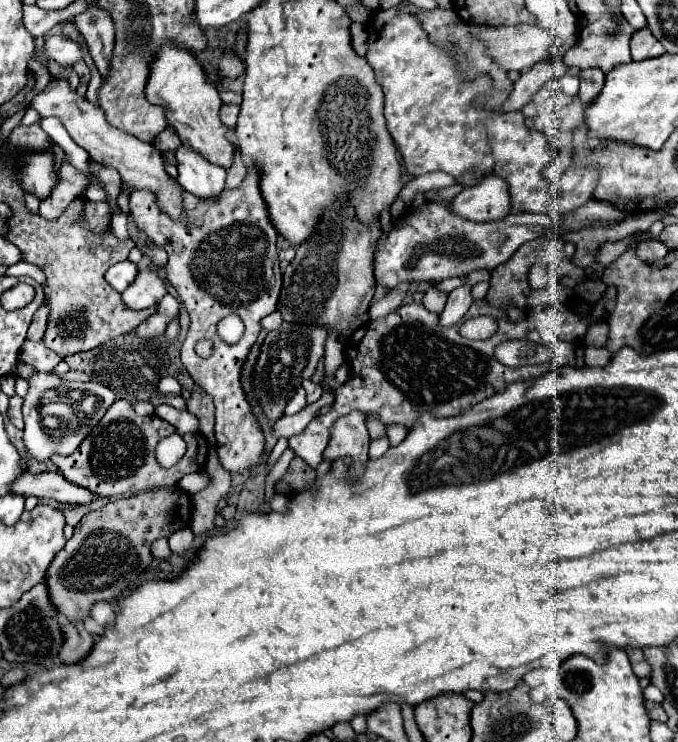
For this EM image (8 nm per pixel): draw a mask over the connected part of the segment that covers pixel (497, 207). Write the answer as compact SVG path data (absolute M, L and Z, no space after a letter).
M488 176L476 186L464 188L452 202L450 208L458 212L466 212L468 220L488 222L500 220L510 214L510 192L508 184L500 176Z

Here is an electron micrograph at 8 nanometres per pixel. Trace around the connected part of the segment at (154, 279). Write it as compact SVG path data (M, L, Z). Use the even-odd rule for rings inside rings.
M154 268L138 272L136 280L122 292L122 302L130 310L144 310L158 304L166 294L164 282Z

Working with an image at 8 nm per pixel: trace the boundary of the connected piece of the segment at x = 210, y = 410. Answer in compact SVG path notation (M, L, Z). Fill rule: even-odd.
M194 386L192 396L188 400L188 412L198 418L200 432L206 436L206 440L214 442L214 404L210 396L202 392L198 386Z

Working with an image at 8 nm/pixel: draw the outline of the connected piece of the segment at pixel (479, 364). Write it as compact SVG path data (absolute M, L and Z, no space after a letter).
M474 300L466 318L474 316L494 316L498 320L498 332L486 342L472 342L460 336L460 324L452 324L450 328L438 324L438 314L428 312L422 304L402 304L394 312L384 318L372 320L366 326L358 328L346 344L344 354L352 368L352 378L336 388L336 402L332 410L324 416L316 416L300 434L290 438L290 448L296 456L300 456L310 468L316 468L322 462L322 452L330 440L330 426L352 410L360 410L364 414L374 412L380 416L382 424L402 424L412 428L412 424L422 414L432 416L454 416L470 410L480 400L492 396L496 390L518 382L530 380L546 374L556 362L522 366L522 368L506 368L494 356L494 348L506 340L536 340L542 342L542 336L534 330L532 320L524 318L522 322L512 322L502 308L490 306L486 300Z

